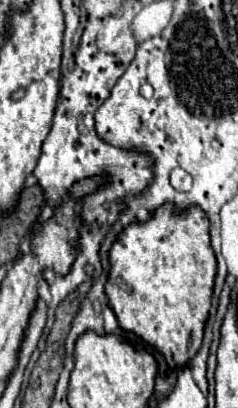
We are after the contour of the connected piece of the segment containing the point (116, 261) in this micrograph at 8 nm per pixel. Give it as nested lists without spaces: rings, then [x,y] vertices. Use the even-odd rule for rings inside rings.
[[[165,203],[151,213],[149,221],[131,223],[119,233],[117,241],[109,249],[109,277],[105,283],[105,293],[111,309],[117,309],[115,313],[119,325],[153,345],[159,353],[163,353],[169,367],[177,369],[177,365],[189,365],[191,357],[201,347],[203,327],[211,309],[215,271],[217,261],[209,243],[209,221],[203,209],[193,205],[177,213],[173,203]]]

